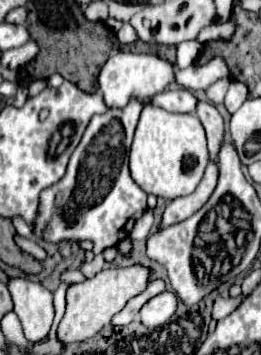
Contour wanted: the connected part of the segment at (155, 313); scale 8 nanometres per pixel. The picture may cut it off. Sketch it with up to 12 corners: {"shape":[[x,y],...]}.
{"shape":[[173,292],[151,298],[139,312],[141,322],[155,330],[177,310]]}

